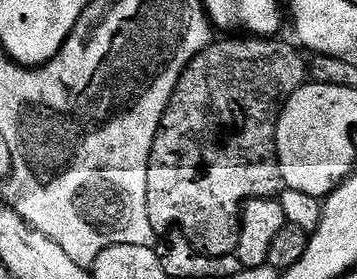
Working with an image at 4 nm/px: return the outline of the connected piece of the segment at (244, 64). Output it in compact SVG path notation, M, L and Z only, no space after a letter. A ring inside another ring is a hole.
M261 38L225 39L229 40L219 41L220 39L218 39L216 42L210 42L183 70L183 74L171 94L171 102L163 114L159 130L153 139L149 165L147 166L147 211L155 232L164 234L176 226L184 232L185 237L191 242L191 246L195 246L195 250L199 250L208 256L231 256L236 253L239 230L241 229L241 203L246 197L250 194L256 194L261 198L269 198L278 191L277 184L280 185L282 179L281 163L277 160L277 119L281 116L281 109L285 107L286 100L307 80L306 57L301 57L300 54L302 55L302 53L296 47L293 49L291 45L284 44L281 38L266 40Z

